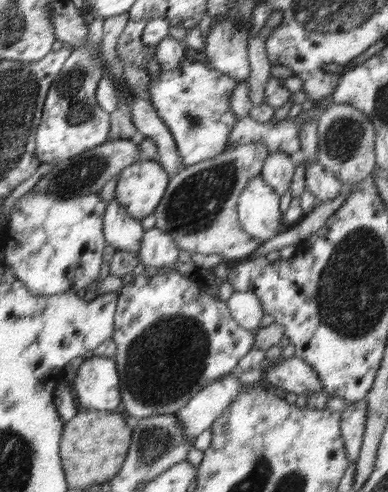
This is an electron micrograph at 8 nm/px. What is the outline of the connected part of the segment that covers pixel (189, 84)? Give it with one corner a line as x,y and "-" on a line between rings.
188,59
182,61
178,68
162,69
160,74
152,77
148,86
150,104
170,129
184,168
233,148
227,142
238,118
229,105
240,82
214,70
205,61

